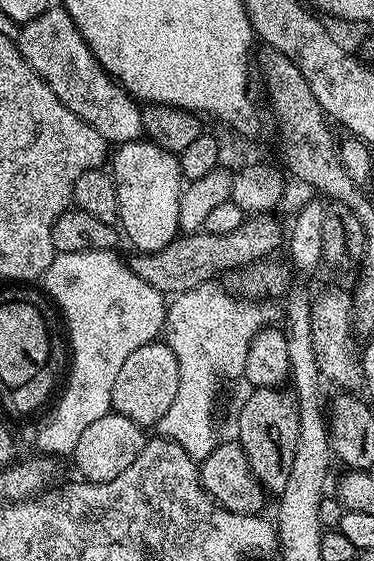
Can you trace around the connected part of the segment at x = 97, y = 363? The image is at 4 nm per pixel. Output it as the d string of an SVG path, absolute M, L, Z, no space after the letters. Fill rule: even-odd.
M113 250L59 252L45 271L43 285L49 291L48 299L57 305L63 324L65 316L65 324L69 327L67 344L71 349L71 367L68 372L70 370L74 388L73 392L69 388L62 390L53 413L38 430L38 453L72 457L79 437L87 426L111 411L111 390L123 362L127 362L127 357L134 350L139 350L139 346L152 344L155 338L162 335L166 297L154 288L146 292L137 282L133 282L129 288L129 280L134 279L133 271L117 254ZM145 295L149 295L149 300L145 300Z

